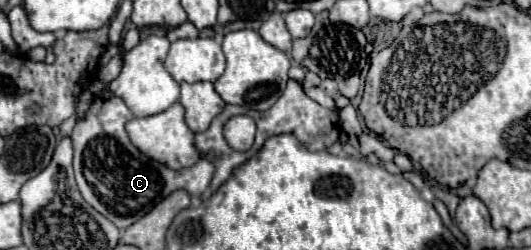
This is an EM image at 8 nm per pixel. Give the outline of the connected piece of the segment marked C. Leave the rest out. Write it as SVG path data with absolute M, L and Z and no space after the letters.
M103 91L95 97L87 117L75 123L71 133L73 139L73 169L75 181L83 195L83 199L105 215L119 231L131 227L137 219L147 215L161 199L177 189L185 189L189 195L201 195L211 179L213 179L213 163L207 159L199 159L195 165L173 171L143 153L131 143L125 123L131 121L135 115L131 109L109 91Z

